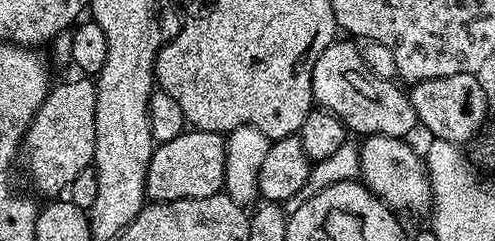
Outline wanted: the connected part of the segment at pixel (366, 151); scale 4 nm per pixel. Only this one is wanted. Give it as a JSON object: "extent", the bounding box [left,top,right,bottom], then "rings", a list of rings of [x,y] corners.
{"extent":[359,135,431,213],"rings":[[[386,135],[365,137],[359,145],[361,166],[359,175],[366,187],[372,189],[395,211],[427,213],[431,207],[431,184],[425,161],[405,139],[388,138]]]}

